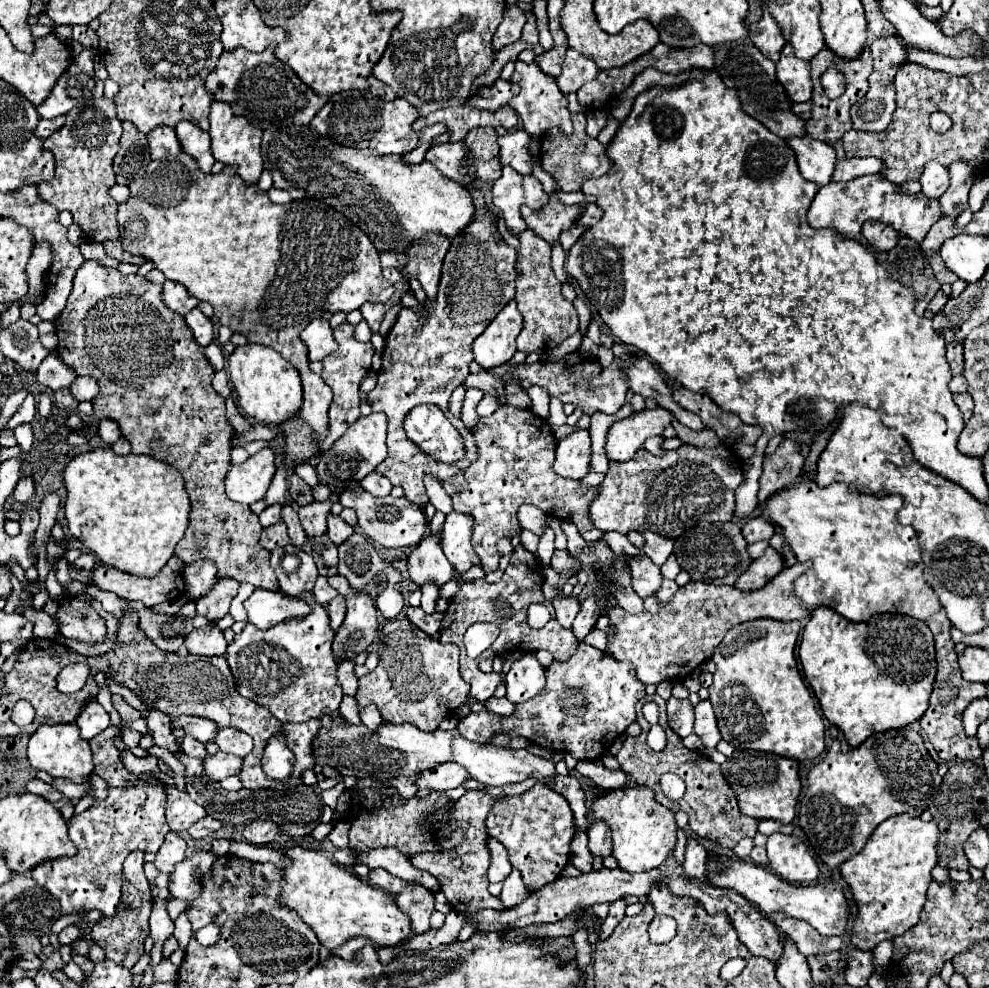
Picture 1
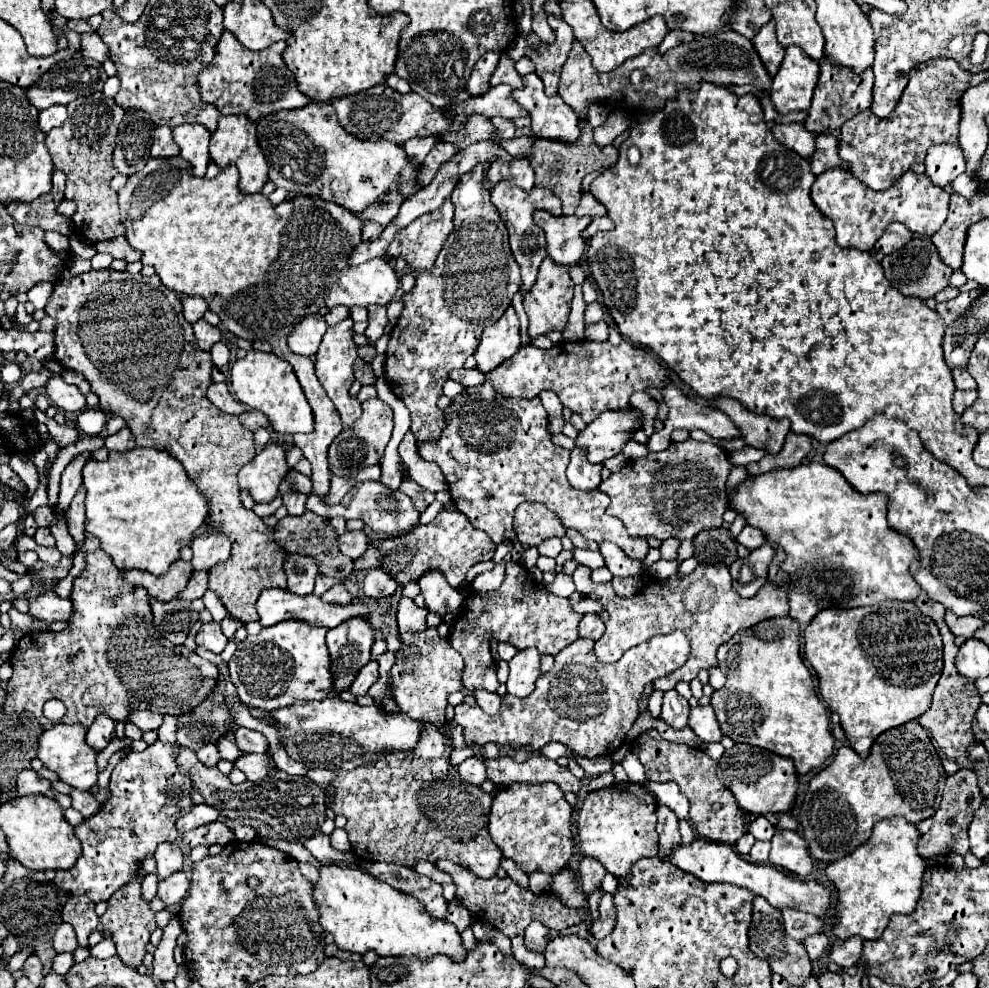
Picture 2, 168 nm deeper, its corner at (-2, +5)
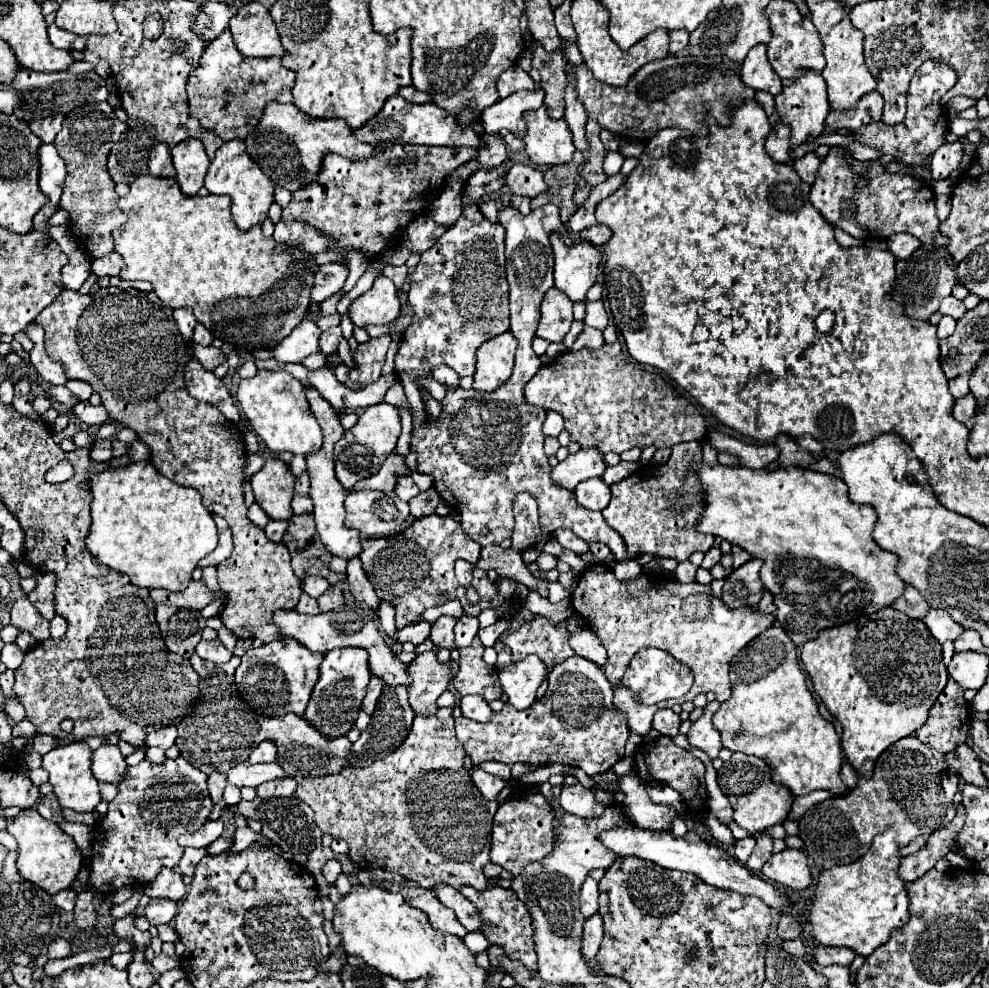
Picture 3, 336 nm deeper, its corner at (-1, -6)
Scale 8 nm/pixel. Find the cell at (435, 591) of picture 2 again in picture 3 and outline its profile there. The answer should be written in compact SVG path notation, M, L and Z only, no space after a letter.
M440 617L436 623L432 623L432 633L430 633L432 643L436 647L444 647L448 651L456 649L456 643L454 643L454 625L456 625L454 617Z

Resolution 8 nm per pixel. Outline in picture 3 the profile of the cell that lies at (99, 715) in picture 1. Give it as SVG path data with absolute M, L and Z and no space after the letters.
M102 743L92 755L92 773L98 781L118 785L126 777L126 761L116 745Z

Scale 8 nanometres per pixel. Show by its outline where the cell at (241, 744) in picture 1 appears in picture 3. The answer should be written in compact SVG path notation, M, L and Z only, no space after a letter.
M262 741L250 755L250 763L268 763L268 761L274 761L276 759L276 745L270 743L270 741Z

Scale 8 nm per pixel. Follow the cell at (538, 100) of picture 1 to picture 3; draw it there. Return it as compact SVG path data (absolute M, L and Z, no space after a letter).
M546 107L528 111L524 119L528 125L524 151L536 165L552 167L572 159L572 153L576 149L572 143L572 133L564 119L550 119L546 115Z

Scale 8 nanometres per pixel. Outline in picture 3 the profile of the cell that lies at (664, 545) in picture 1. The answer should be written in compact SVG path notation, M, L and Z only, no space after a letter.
M682 561L682 563L678 563L676 579L678 579L680 583L692 583L694 577L696 577L696 571L698 571L696 565L692 565L690 561Z

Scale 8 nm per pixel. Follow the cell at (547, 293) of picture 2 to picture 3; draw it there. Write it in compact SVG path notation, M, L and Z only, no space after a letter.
M552 287L544 295L540 311L542 317L536 335L546 341L560 343L572 325L572 301L556 287Z

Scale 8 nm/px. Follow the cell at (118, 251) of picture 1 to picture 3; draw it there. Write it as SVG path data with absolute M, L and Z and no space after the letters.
M116 251L100 257L100 259L92 259L92 267L90 271L96 275L96 277L114 277L114 275L120 275L122 271L122 257L118 257Z

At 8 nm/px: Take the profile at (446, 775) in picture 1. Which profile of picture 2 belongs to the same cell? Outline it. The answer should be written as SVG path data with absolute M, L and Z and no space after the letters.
M467 758L465 762L457 764L457 770L459 770L459 776L469 784L481 784L483 780L487 780L485 764L479 758Z

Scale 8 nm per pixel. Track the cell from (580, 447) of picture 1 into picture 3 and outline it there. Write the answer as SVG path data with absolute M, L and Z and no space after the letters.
M590 479L582 481L574 489L576 501L586 509L602 511L610 503L610 487L602 479Z

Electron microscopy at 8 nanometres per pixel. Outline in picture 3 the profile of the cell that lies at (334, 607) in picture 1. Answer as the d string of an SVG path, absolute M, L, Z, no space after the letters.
M332 585L326 589L326 593L322 593L322 597L318 597L318 607L322 611L332 611L344 605L344 595L342 589L338 585Z

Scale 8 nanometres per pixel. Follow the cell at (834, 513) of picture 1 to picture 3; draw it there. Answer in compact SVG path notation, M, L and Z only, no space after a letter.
M696 463L690 465L690 469L696 473L702 491L704 491L704 511L696 521L696 529L700 533L710 533L714 537L720 537L732 545L738 545L742 549L746 549L752 557L758 557L764 561L762 569L760 569L760 579L764 583L764 587L772 593L774 597L774 605L776 605L776 623L788 633L788 637L794 641L794 645L804 645L806 641L814 639L822 629L830 629L830 627L838 627L842 623L850 623L862 615L870 615L876 613L882 607L888 607L894 599L898 599L904 593L904 581L896 575L896 563L898 557L894 553L888 553L884 549L880 549L874 539L872 539L872 529L876 523L876 511L870 505L858 505L854 501L850 501L848 491L846 491L846 483L840 477L834 475L826 475L826 473L818 473L812 469L802 469L802 467L778 467L774 471L770 469L748 469L748 467L730 467L730 465L708 465L708 463Z

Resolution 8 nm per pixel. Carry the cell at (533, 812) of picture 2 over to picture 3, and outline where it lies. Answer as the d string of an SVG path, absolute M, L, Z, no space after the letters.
M534 793L524 799L508 799L498 807L498 813L494 817L490 861L516 877L528 863L540 861L552 851L554 837L556 837L554 813L542 793Z

